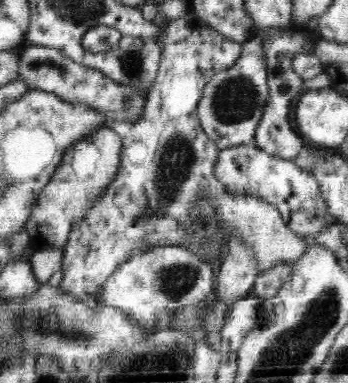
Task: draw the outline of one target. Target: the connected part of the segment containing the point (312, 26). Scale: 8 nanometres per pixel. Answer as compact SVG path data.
M317 18L295 24L290 21L286 26L266 28L266 30L254 31L252 37L241 46L241 56L229 70L215 74L204 87L197 113L199 124L203 131L211 138L211 141L219 148L240 146L253 141L256 127L260 122L263 108L269 99L269 85L267 84L266 54L263 51L263 42L276 33L290 31L302 33L308 39L317 41Z

